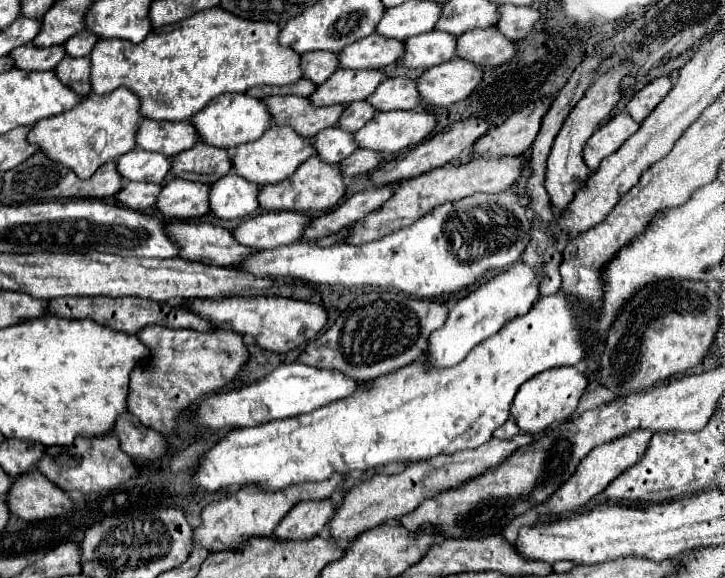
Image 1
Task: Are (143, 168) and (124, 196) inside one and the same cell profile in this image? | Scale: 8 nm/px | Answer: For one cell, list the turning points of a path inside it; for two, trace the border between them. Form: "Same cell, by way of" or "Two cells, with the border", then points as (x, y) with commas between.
Two cells, with the border (125, 181), (163, 184)

